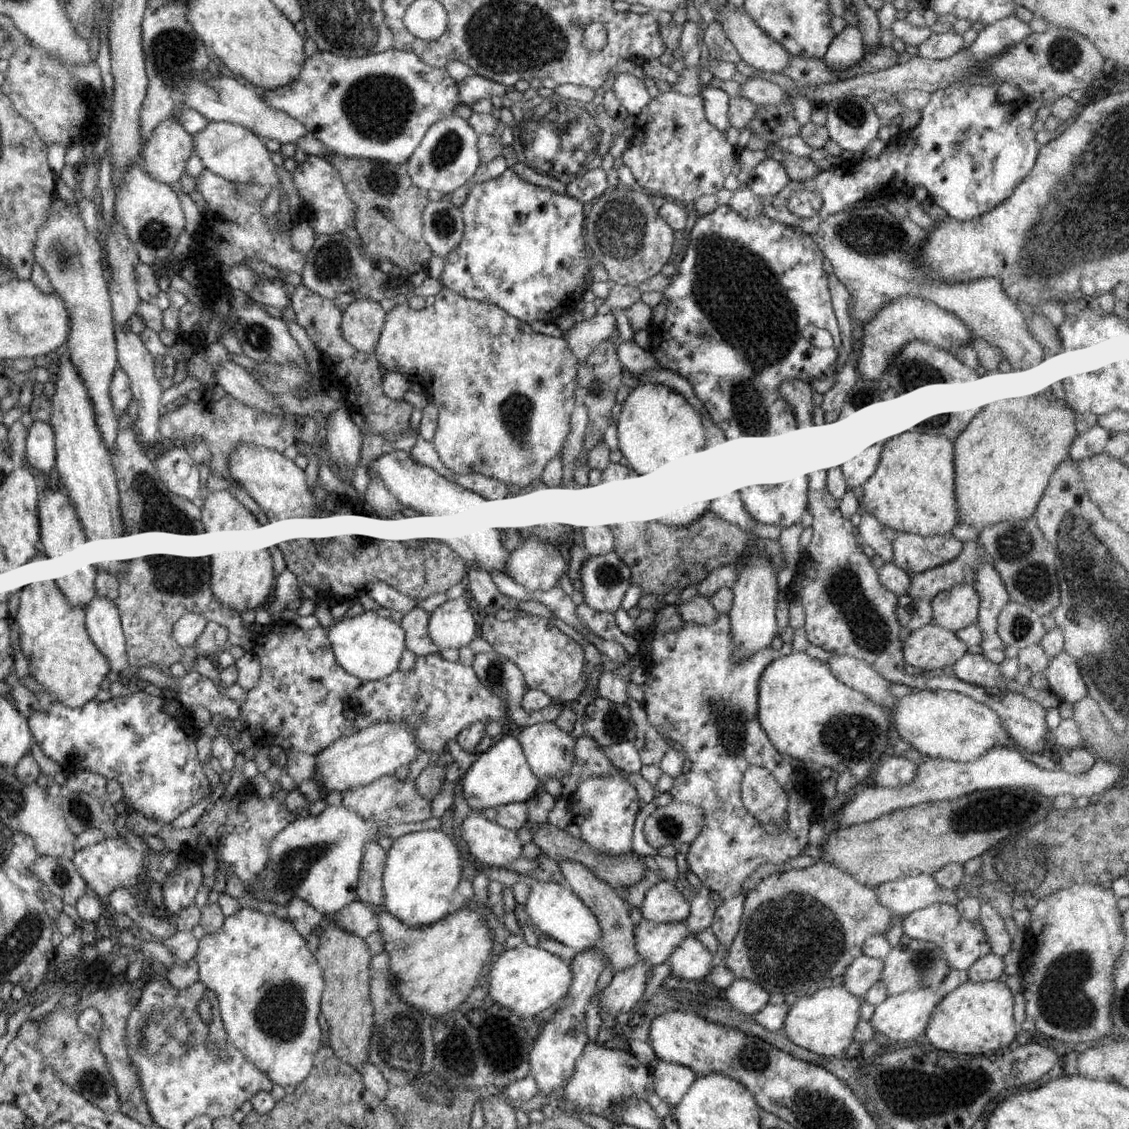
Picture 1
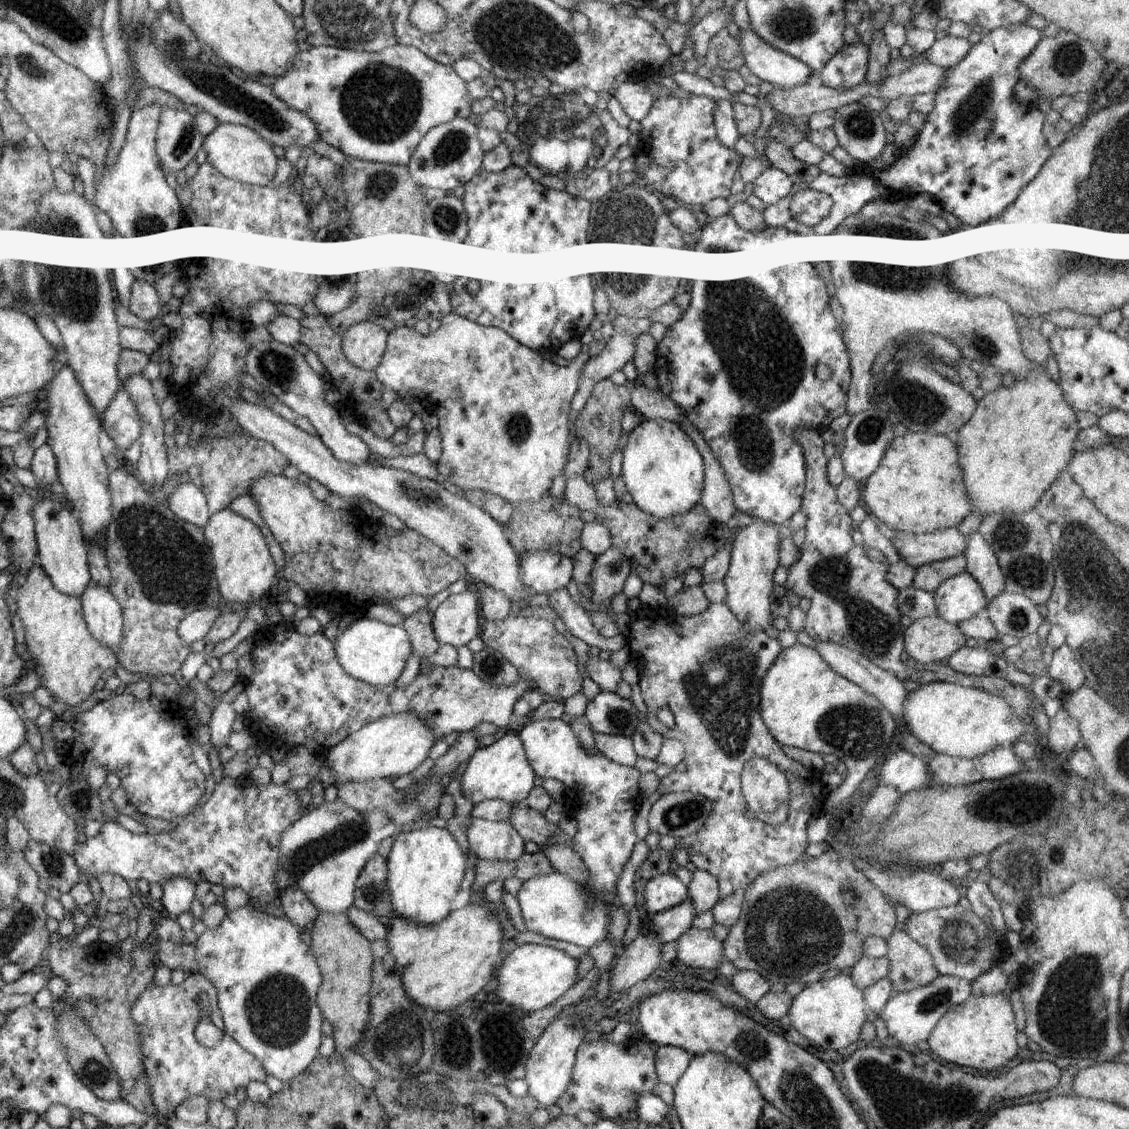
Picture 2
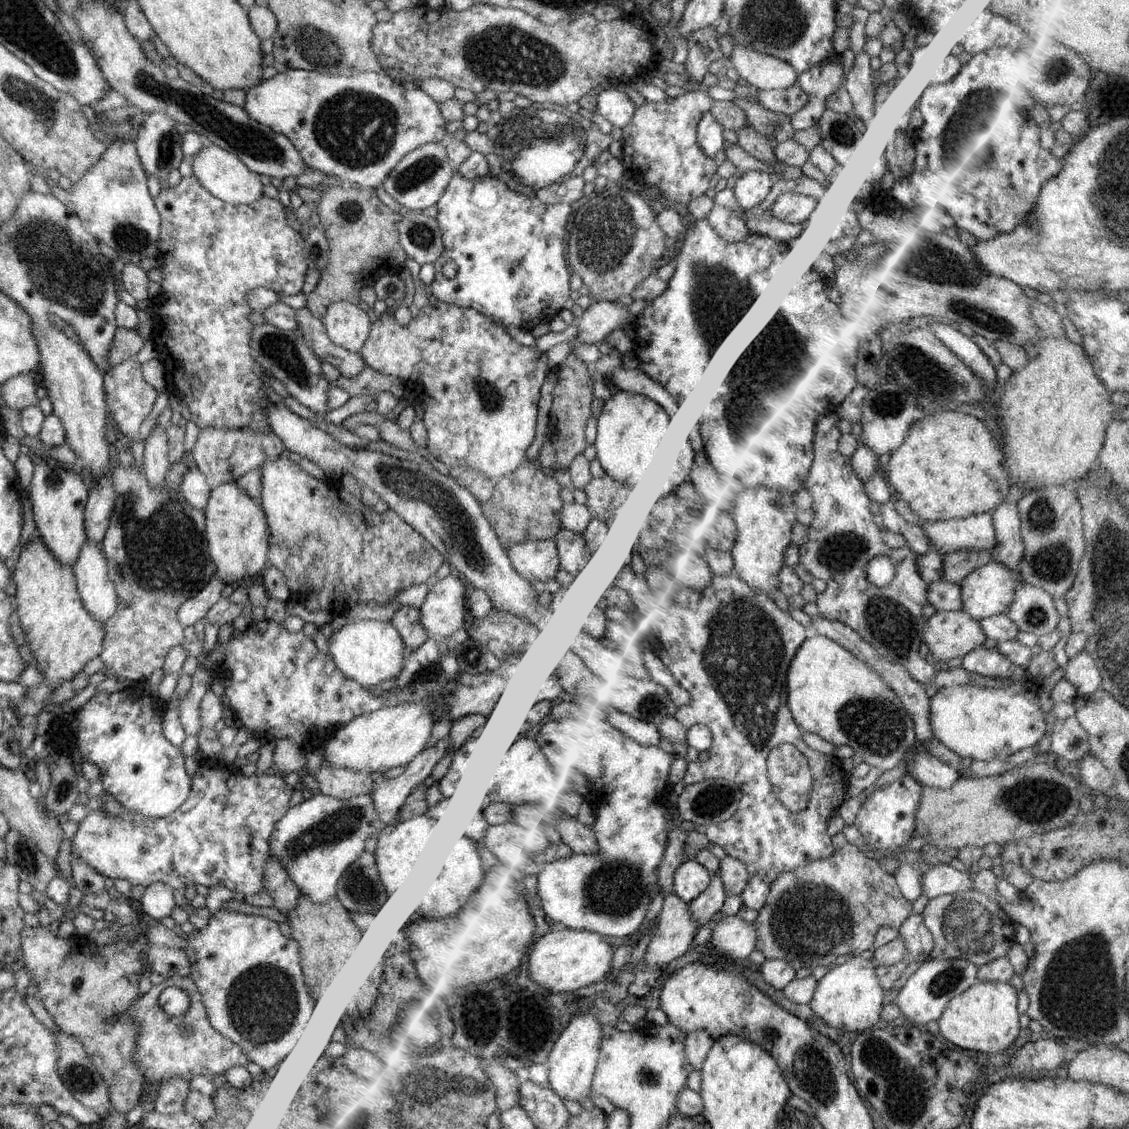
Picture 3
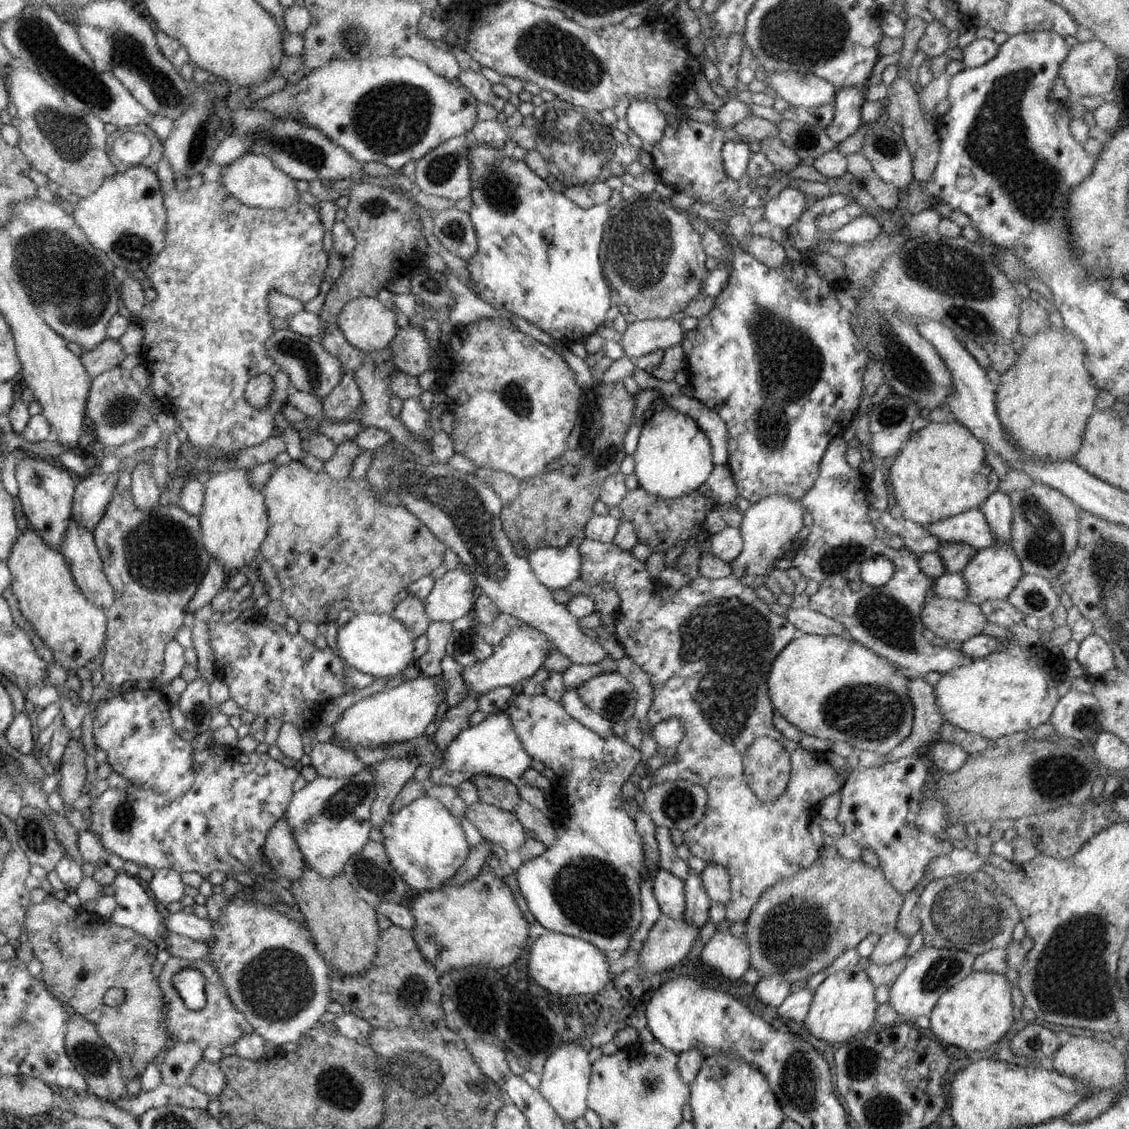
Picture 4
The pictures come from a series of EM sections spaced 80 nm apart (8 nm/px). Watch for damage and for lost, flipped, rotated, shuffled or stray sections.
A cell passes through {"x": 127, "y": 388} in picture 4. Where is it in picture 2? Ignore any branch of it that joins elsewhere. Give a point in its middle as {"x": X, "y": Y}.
{"x": 122, "y": 421}

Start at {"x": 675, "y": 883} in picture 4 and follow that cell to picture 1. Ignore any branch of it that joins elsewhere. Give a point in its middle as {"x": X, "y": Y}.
{"x": 666, "y": 904}

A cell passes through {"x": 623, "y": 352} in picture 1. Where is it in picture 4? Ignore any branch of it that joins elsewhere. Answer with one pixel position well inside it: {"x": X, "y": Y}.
{"x": 713, "y": 425}

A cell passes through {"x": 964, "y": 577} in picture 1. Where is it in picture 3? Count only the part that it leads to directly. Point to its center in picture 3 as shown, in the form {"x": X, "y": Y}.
{"x": 955, "y": 567}

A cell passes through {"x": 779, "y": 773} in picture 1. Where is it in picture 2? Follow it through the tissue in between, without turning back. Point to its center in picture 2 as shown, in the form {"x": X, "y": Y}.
{"x": 704, "y": 667}

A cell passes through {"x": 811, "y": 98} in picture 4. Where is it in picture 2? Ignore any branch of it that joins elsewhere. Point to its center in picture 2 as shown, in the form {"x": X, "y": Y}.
{"x": 763, "y": 61}

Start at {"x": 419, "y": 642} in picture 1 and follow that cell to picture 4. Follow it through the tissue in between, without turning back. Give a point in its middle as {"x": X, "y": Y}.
{"x": 411, "y": 611}

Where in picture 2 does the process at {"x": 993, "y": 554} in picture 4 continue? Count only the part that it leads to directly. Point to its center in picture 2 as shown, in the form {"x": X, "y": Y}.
{"x": 959, "y": 599}

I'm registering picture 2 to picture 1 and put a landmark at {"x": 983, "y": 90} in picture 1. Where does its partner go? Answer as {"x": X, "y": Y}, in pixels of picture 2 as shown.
{"x": 986, "y": 95}

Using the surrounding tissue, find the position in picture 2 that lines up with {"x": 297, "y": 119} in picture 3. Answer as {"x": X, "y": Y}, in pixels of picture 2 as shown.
{"x": 323, "y": 93}

